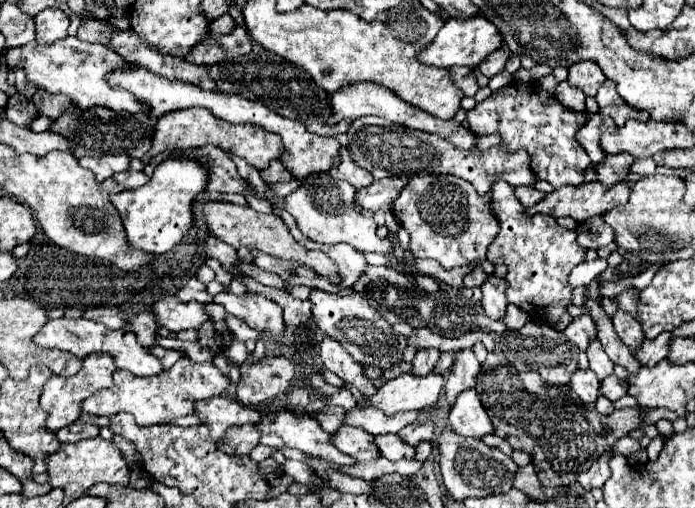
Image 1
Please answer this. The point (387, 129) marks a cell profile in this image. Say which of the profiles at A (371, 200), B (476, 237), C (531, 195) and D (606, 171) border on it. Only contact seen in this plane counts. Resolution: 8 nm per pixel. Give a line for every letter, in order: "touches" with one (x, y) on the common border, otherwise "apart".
A: touches (391, 177)
B: touches (455, 176)
C: touches (524, 185)
D: apart

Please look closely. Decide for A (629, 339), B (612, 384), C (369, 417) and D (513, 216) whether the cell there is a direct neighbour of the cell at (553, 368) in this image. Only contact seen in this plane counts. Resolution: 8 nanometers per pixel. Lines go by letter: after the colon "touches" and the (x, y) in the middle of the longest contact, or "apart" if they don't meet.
A: apart
B: apart
C: apart
D: touches (546, 325)

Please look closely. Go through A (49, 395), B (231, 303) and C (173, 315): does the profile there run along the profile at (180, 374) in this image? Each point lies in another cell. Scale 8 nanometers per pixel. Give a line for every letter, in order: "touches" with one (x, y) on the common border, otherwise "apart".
A: touches (98, 390)
B: apart
C: apart

